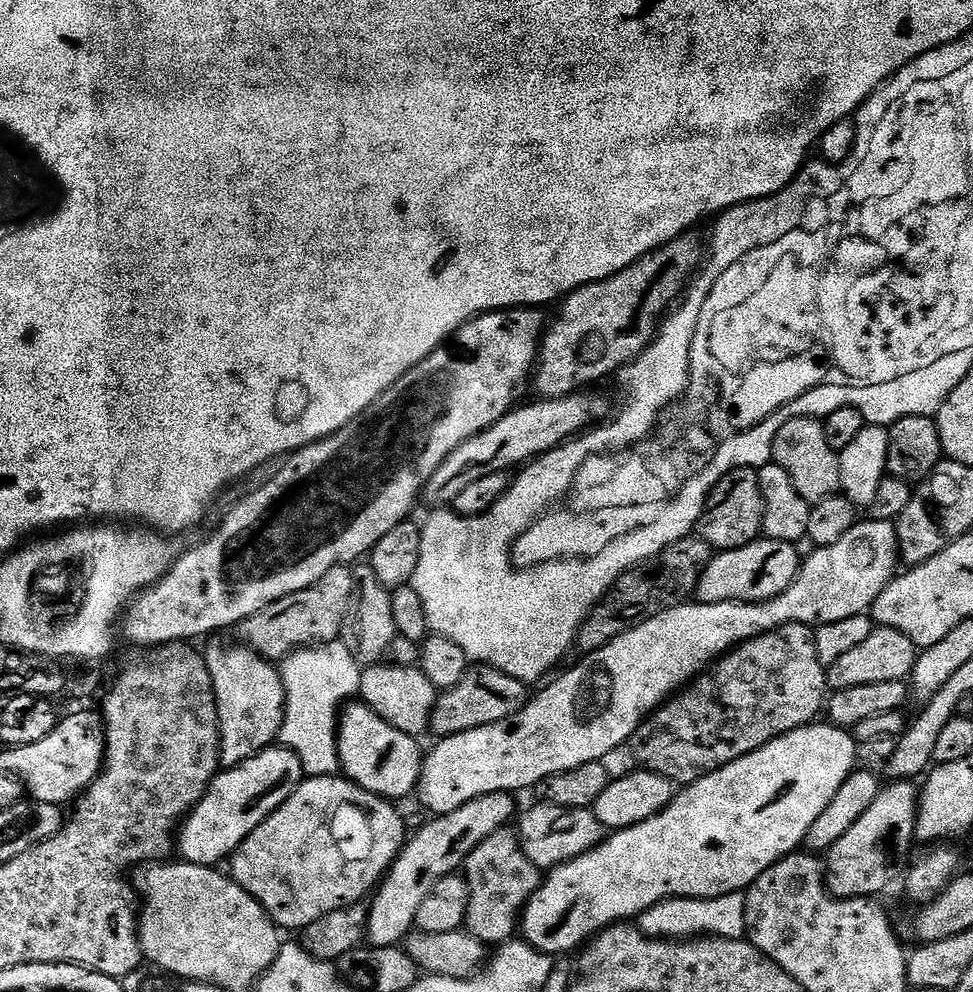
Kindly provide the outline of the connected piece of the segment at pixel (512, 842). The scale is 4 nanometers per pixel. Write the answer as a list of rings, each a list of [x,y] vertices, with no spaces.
[[[502,827],[474,846],[462,869],[470,890],[468,913],[464,919],[466,931],[486,946],[507,944],[517,935],[524,908],[542,883],[542,870],[526,856],[519,835],[510,829]]]

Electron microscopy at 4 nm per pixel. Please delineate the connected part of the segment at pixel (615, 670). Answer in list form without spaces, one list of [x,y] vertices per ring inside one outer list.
[[[864,518],[853,526],[850,534],[846,534],[840,541],[834,542],[834,546],[818,548],[808,560],[803,561],[800,566],[800,573],[794,578],[792,585],[781,596],[775,596],[773,600],[763,600],[760,604],[740,604],[738,602],[701,604],[699,602],[689,602],[687,604],[680,604],[677,608],[666,610],[662,614],[658,614],[654,618],[642,622],[634,630],[630,630],[626,634],[614,638],[614,642],[602,646],[602,650],[587,653],[583,658],[580,658],[580,661],[569,672],[562,673],[553,684],[545,683],[543,685],[545,688],[537,696],[535,693],[529,699],[528,704],[522,710],[518,710],[518,714],[514,714],[502,722],[494,722],[490,726],[478,726],[474,730],[466,730],[462,734],[454,734],[453,736],[437,739],[435,741],[436,745],[429,752],[427,749],[424,756],[424,764],[420,768],[420,780],[416,783],[415,795],[417,797],[420,796],[421,806],[426,811],[432,812],[428,814],[431,814],[433,817],[445,816],[454,810],[458,810],[458,806],[466,806],[466,802],[481,800],[486,794],[494,794],[495,792],[520,794],[523,788],[532,788],[535,784],[536,787],[543,785],[544,780],[554,774],[562,774],[566,770],[574,770],[578,766],[589,764],[595,760],[600,761],[610,750],[614,750],[614,746],[622,746],[629,743],[632,735],[638,730],[638,726],[642,721],[648,719],[665,700],[675,696],[681,688],[691,684],[705,668],[719,660],[724,653],[732,651],[737,644],[745,644],[746,641],[753,640],[756,636],[761,636],[763,632],[781,628],[784,624],[819,626],[829,624],[830,622],[842,622],[842,618],[854,618],[855,616],[865,615],[878,598],[878,594],[882,594],[882,590],[886,590],[886,586],[892,581],[893,576],[897,575],[898,567],[896,568],[896,564],[899,565],[900,563],[900,547],[898,546],[898,534],[896,533],[895,523],[891,520],[870,520]]]

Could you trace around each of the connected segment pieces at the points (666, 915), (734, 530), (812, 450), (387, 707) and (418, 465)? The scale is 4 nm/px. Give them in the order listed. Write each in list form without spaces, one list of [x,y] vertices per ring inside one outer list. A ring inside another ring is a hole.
[[[744,892],[726,894],[722,898],[709,900],[659,900],[638,917],[638,927],[648,936],[680,940],[701,936],[721,936],[731,940],[742,940],[746,936],[746,902]]]
[[[753,467],[730,470],[708,495],[704,513],[700,516],[698,534],[714,550],[725,552],[761,539],[763,531],[764,495],[760,489],[759,471]]]
[[[799,416],[788,420],[772,443],[771,463],[782,466],[794,482],[798,494],[806,498],[808,504],[817,504],[840,492],[840,457],[830,450],[826,442],[826,430],[819,419],[811,416]]]
[[[381,662],[367,665],[360,673],[359,699],[367,704],[370,710],[374,710],[374,714],[378,714],[378,718],[390,722],[390,726],[394,726],[394,730],[402,730],[402,734],[420,738],[423,737],[423,732],[427,733],[431,729],[432,711],[436,705],[437,695],[438,689],[430,682],[430,678],[426,678],[426,674],[419,666],[407,668],[391,662]]]
[[[535,307],[509,308],[503,312],[484,312],[481,316],[475,316],[470,322],[463,324],[443,346],[431,352],[422,362],[418,362],[418,366],[414,366],[414,370],[410,370],[402,379],[394,382],[394,386],[390,386],[390,390],[386,390],[386,394],[379,396],[357,420],[351,420],[347,426],[335,432],[333,436],[328,436],[326,439],[313,444],[307,444],[305,448],[299,448],[298,451],[291,453],[279,465],[281,468],[261,488],[256,488],[249,496],[242,497],[225,514],[224,521],[217,526],[216,533],[205,544],[190,549],[185,556],[177,555],[172,567],[156,583],[143,589],[129,603],[122,616],[125,638],[132,644],[148,644],[147,646],[159,646],[175,642],[196,642],[199,636],[208,636],[211,632],[222,631],[223,628],[233,627],[232,629],[235,629],[254,614],[266,610],[266,606],[270,606],[290,594],[298,594],[298,590],[306,590],[310,586],[314,586],[314,582],[326,578],[326,574],[330,574],[330,570],[355,565],[360,562],[355,562],[355,560],[360,560],[363,556],[365,559],[371,553],[372,548],[378,546],[378,542],[388,531],[394,530],[394,526],[405,523],[411,517],[408,515],[415,510],[416,503],[418,505],[421,503],[422,493],[425,486],[430,482],[434,470],[438,470],[438,466],[442,466],[442,462],[446,462],[446,458],[450,458],[450,454],[454,454],[454,450],[458,450],[458,446],[462,446],[462,442],[466,442],[482,430],[494,426],[494,422],[498,422],[507,412],[517,407],[518,401],[521,399],[519,396],[524,392],[524,383],[527,380],[529,383],[538,363],[540,341],[546,331],[546,316],[544,320],[544,316],[540,312],[543,311],[537,310]]]

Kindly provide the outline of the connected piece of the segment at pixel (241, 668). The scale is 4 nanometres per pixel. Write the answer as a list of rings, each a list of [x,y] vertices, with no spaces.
[[[212,644],[206,651],[208,673],[214,682],[214,694],[220,723],[220,758],[224,768],[238,766],[277,743],[284,725],[284,683],[279,667],[260,655],[255,648],[240,644]]]

